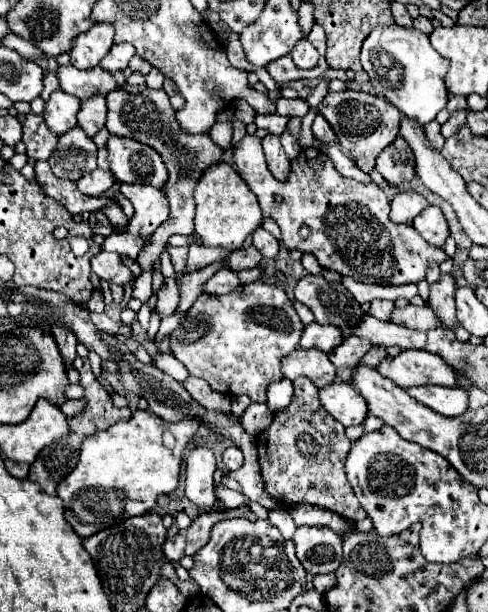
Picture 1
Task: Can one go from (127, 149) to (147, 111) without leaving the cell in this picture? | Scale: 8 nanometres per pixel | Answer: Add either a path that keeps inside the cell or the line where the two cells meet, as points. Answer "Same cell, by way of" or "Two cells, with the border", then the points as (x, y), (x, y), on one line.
Two cells, with the border (111, 135), (132, 138), (156, 150), (161, 155), (168, 172), (168, 180), (164, 186)

